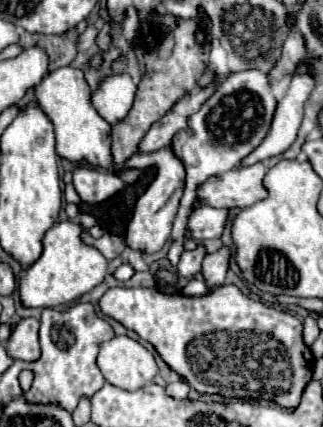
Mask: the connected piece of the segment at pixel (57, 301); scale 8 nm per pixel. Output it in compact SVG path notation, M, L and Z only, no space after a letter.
M62 221L48 229L42 239L42 257L32 267L22 269L20 273L20 297L26 307L44 309L72 303L104 281L104 277L108 275L108 261L96 247L82 241L82 233L82 225L74 221Z

